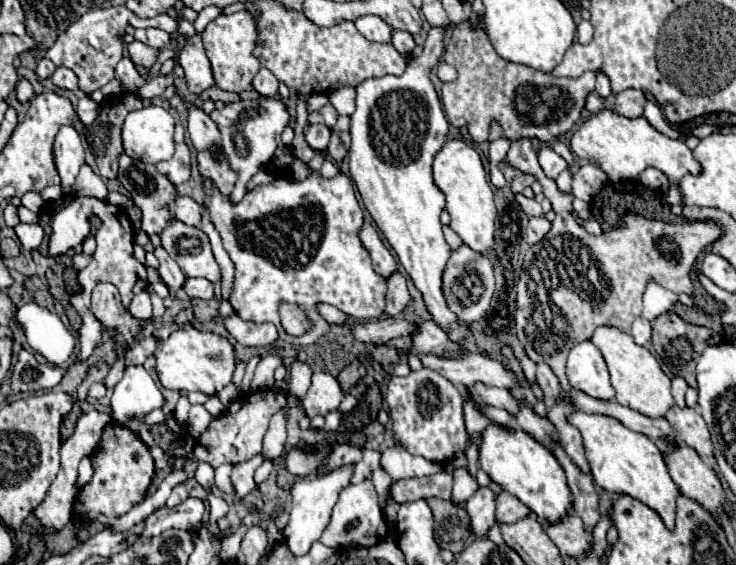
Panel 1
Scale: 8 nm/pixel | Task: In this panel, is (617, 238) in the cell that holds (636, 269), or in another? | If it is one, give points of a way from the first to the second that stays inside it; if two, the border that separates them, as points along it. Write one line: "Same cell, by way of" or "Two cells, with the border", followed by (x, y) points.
Same cell, by way of (628, 250)

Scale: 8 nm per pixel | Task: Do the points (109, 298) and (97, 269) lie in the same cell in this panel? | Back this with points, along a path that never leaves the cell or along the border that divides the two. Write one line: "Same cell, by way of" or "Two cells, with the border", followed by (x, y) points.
Two cells, with the border (104, 328), (103, 324), (93, 315), (90, 306), (92, 292), (97, 283), (109, 282), (115, 285), (121, 294), (125, 309), (128, 310)

